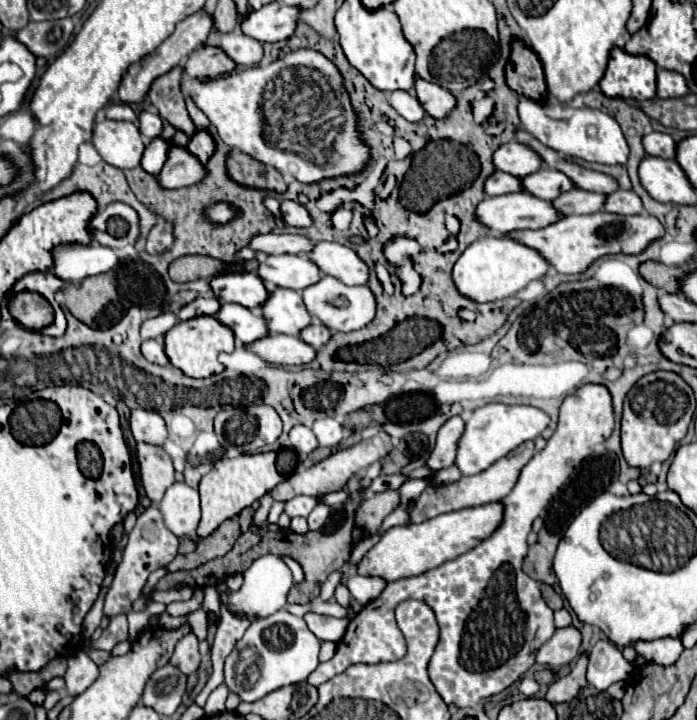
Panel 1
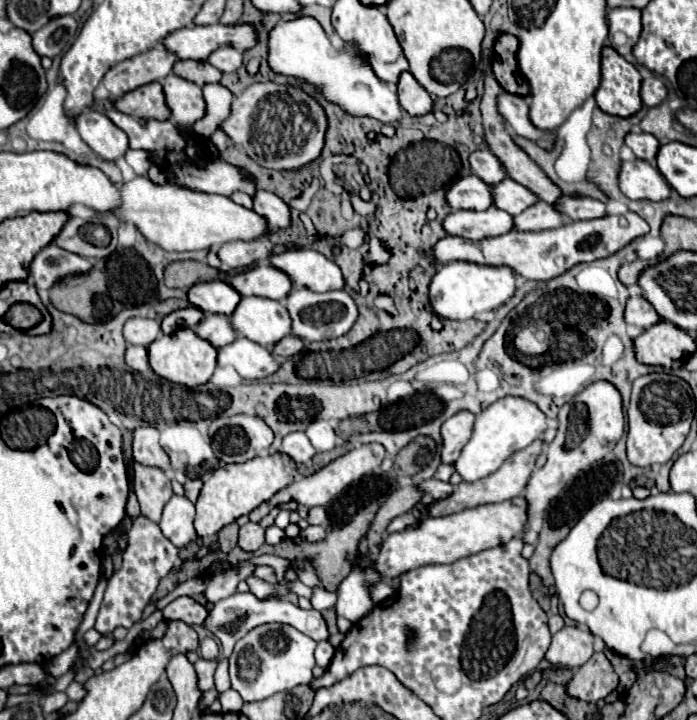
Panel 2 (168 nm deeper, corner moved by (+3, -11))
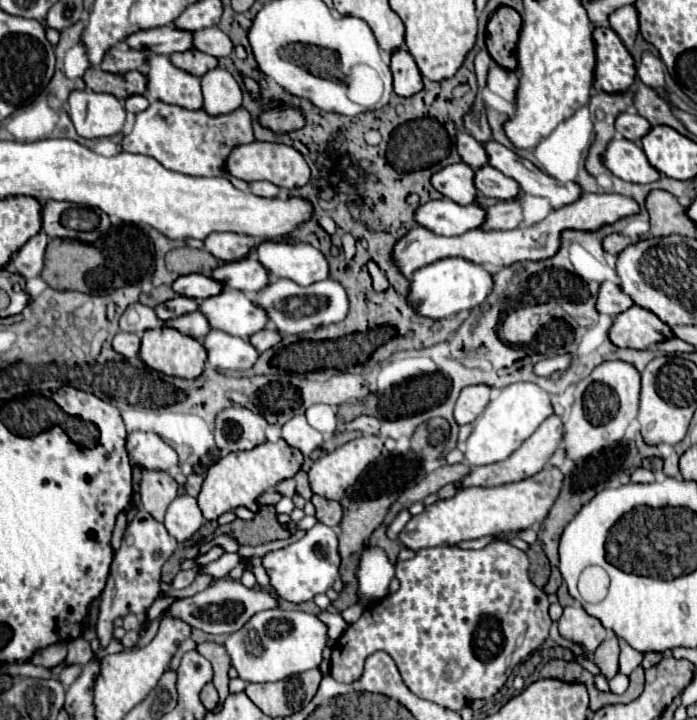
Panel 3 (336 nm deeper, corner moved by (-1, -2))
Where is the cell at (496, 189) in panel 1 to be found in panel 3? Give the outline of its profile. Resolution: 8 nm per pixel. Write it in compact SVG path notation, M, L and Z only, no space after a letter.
M460 162L436 172L432 176L432 186L458 204L472 204L476 200L476 186L472 178L474 170L468 164Z

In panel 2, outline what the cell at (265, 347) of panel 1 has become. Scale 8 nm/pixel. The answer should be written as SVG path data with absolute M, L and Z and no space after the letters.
M244 337L234 339L234 343L230 345L218 347L216 363L218 367L234 367L238 375L242 375L248 381L268 377L272 375L272 371L276 371L276 367L280 367L280 363L268 349Z

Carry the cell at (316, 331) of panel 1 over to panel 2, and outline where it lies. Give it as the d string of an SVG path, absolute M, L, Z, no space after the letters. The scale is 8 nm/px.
M286 335L284 339L280 339L280 341L274 345L272 353L274 353L276 357L292 357L292 355L296 355L296 351L300 351L300 347L304 347L300 339L296 339L294 335Z

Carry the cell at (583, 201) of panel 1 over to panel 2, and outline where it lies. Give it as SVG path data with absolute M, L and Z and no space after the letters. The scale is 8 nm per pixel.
M536 201L532 207L522 211L520 215L514 217L514 229L516 231L544 231L544 229L554 229L566 223L564 215L558 211L552 211L550 203L540 203Z

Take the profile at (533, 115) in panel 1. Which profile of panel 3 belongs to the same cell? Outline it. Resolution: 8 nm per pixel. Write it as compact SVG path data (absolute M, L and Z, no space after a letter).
M492 66L488 72L488 88L502 96L504 100L516 104L516 86L518 86L518 72L504 70L500 66Z

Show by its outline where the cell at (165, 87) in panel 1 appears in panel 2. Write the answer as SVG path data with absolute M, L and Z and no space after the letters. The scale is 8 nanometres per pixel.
M148 83L124 93L114 101L114 107L136 119L168 119L168 107L160 83Z

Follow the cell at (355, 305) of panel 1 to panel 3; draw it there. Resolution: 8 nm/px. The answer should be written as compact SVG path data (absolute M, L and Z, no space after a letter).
M332 278L316 282L306 288L298 286L296 282L274 280L254 296L254 302L268 312L270 322L276 324L280 334L310 332L310 330L316 330L328 324L342 322L348 316L348 294L344 286Z

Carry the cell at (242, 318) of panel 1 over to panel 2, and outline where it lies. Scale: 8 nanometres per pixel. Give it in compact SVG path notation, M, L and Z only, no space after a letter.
M204 315L204 319L194 327L194 333L214 347L228 345L232 339L236 339L236 331L232 331L226 315Z

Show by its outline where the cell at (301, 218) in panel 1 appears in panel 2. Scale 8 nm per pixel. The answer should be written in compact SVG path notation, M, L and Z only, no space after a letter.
M258 189L252 199L254 199L252 209L258 215L264 215L270 225L278 225L278 227L288 227L290 225L290 207L280 197L276 197L270 191Z

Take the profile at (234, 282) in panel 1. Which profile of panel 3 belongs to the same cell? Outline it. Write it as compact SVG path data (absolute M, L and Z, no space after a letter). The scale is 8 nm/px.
M188 274L188 276L178 276L172 284L174 292L180 296L188 296L194 300L206 300L216 294L222 294L224 284L216 282L212 276L204 274Z

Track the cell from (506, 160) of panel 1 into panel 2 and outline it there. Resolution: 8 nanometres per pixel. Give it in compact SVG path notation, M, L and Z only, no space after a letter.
M476 149L470 153L470 169L476 177L480 177L488 185L500 183L504 179L504 167L500 167L500 161L488 151L488 149Z

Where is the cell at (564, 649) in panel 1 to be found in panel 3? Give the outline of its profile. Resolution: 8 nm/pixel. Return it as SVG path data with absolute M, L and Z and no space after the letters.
M580 604L564 608L562 618L558 620L558 632L564 640L582 644L588 652L594 652L606 638L604 626L596 618L588 616Z

